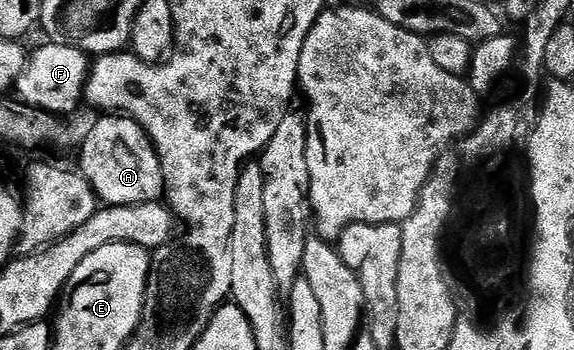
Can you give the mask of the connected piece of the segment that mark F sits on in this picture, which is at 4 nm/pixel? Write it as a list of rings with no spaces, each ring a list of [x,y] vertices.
[[[49,41],[43,42],[43,47],[38,47],[26,60],[26,68],[23,69],[21,77],[18,78],[16,84],[16,92],[23,104],[28,107],[39,107],[41,111],[48,111],[51,115],[59,117],[67,117],[81,104],[84,99],[86,89],[86,81],[90,78],[90,68],[92,66],[91,56],[85,51],[76,49],[75,47],[65,47],[59,43]]]

